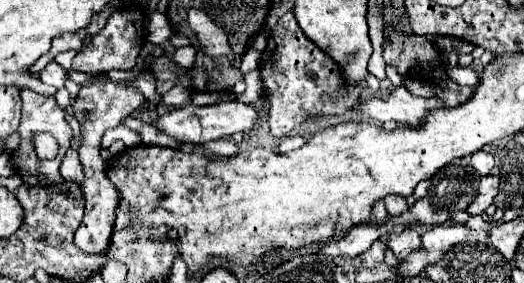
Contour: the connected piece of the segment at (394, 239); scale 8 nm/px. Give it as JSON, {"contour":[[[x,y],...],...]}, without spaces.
{"contour":[[[406,228],[406,230],[402,230],[400,234],[392,232],[392,234],[388,236],[388,248],[394,252],[394,256],[396,256],[398,260],[406,258],[412,250],[418,250],[420,246],[422,246],[422,244],[420,244],[420,234],[418,234],[416,230],[412,230],[412,228]]]}

